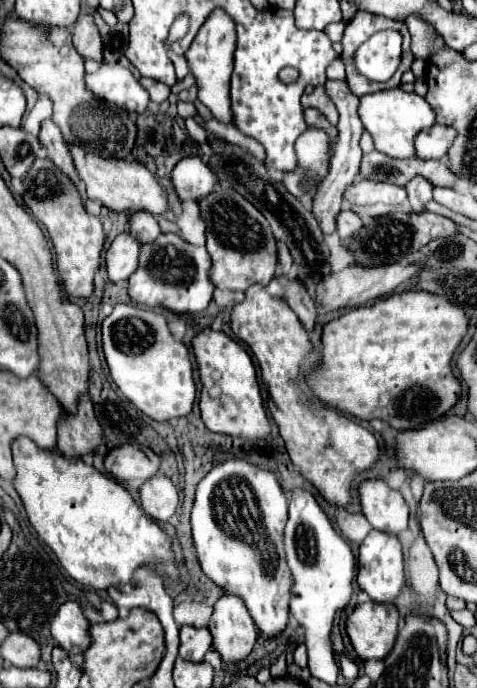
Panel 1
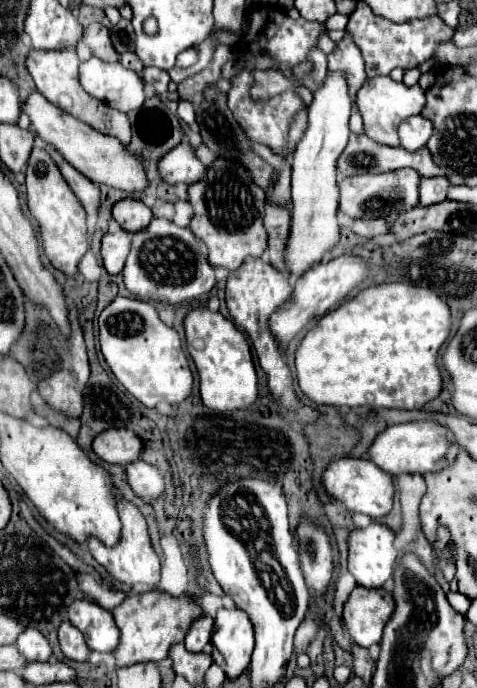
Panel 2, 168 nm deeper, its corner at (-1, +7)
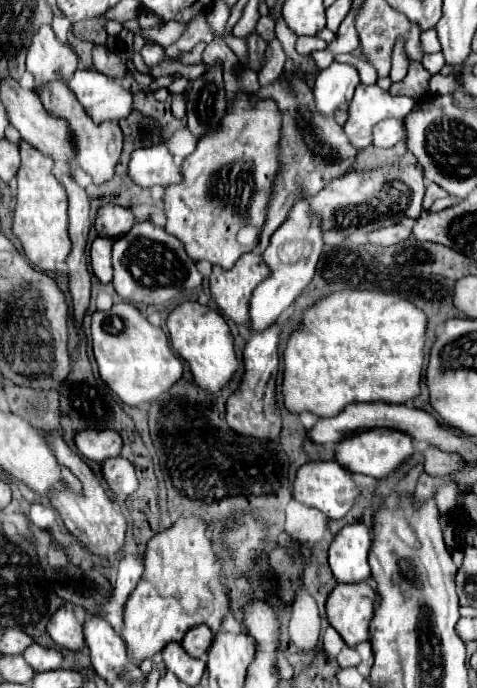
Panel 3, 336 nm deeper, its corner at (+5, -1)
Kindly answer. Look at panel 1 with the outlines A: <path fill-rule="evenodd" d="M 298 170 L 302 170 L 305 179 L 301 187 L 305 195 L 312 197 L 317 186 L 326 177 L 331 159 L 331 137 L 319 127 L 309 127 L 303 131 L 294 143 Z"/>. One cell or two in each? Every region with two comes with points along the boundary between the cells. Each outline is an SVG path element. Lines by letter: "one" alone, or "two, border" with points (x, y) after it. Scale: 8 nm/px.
A: one

